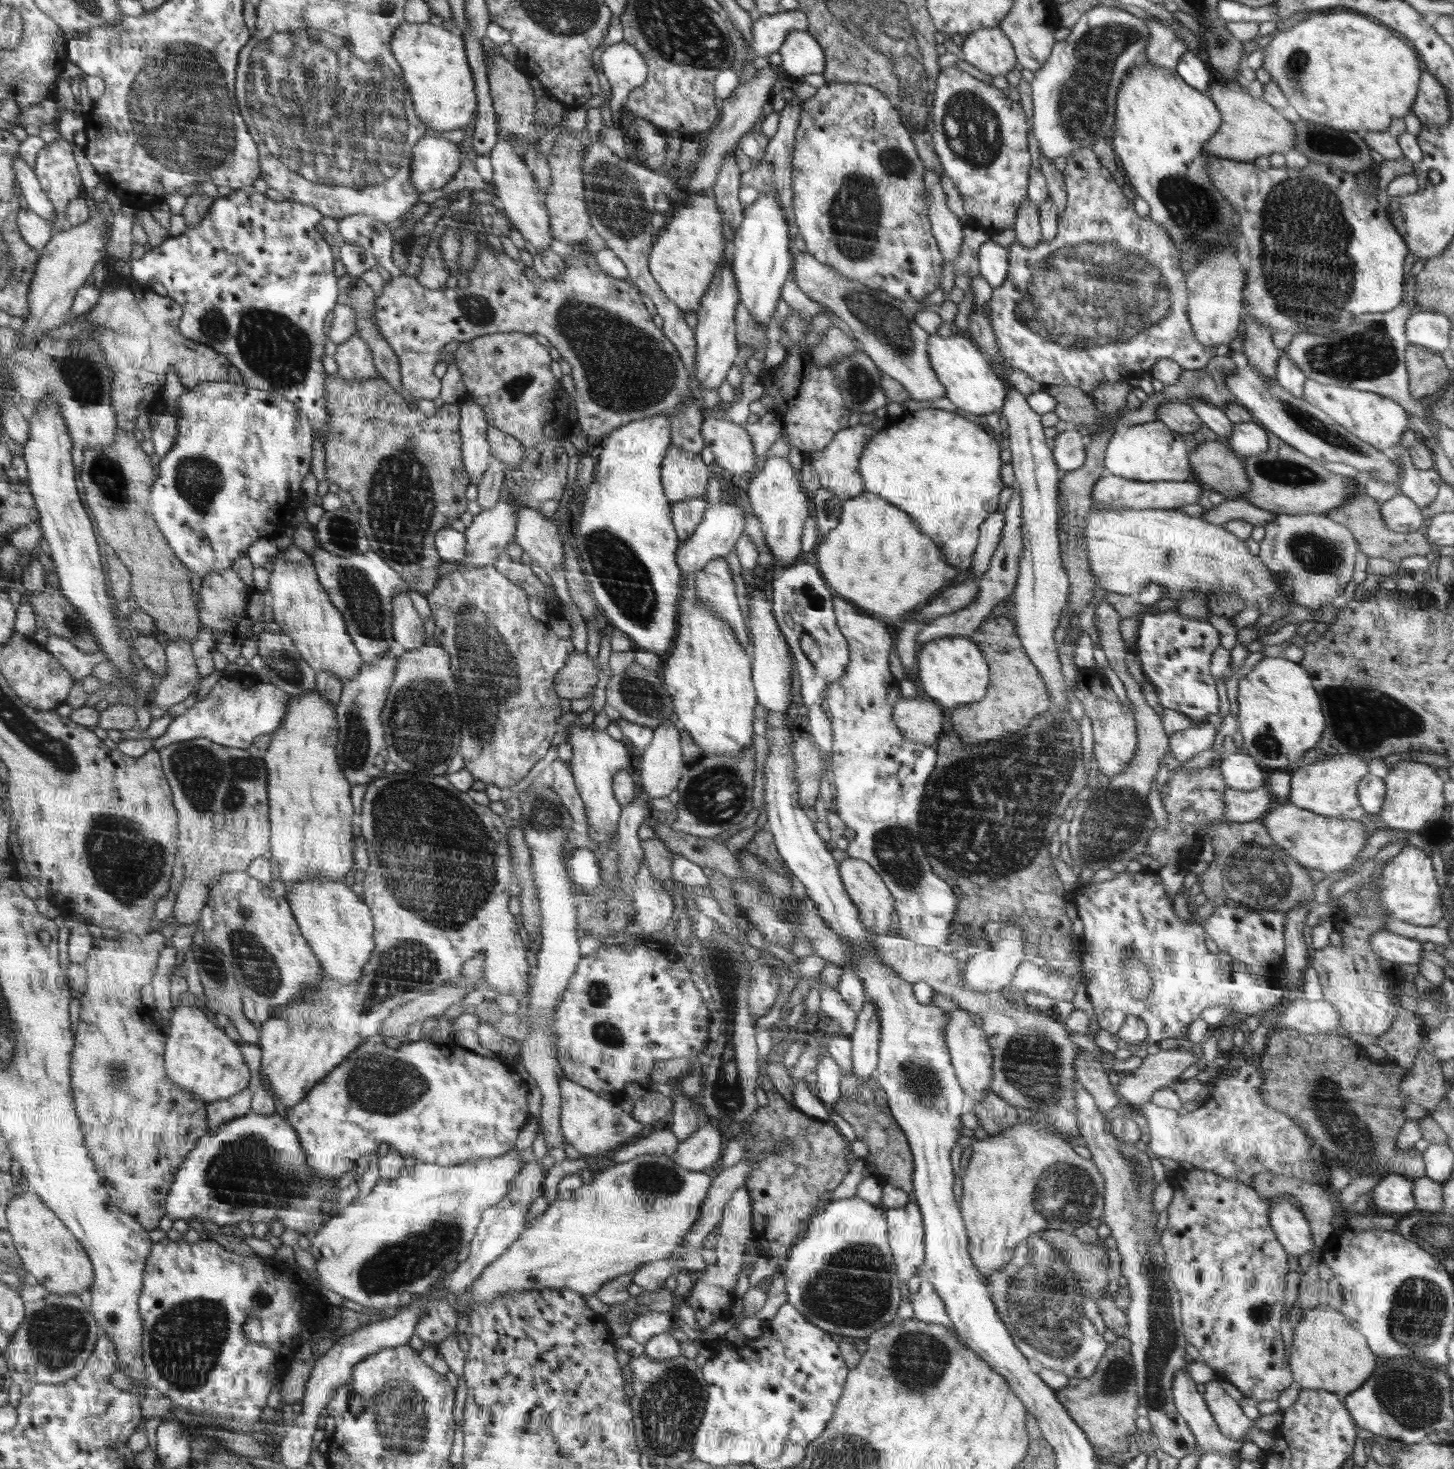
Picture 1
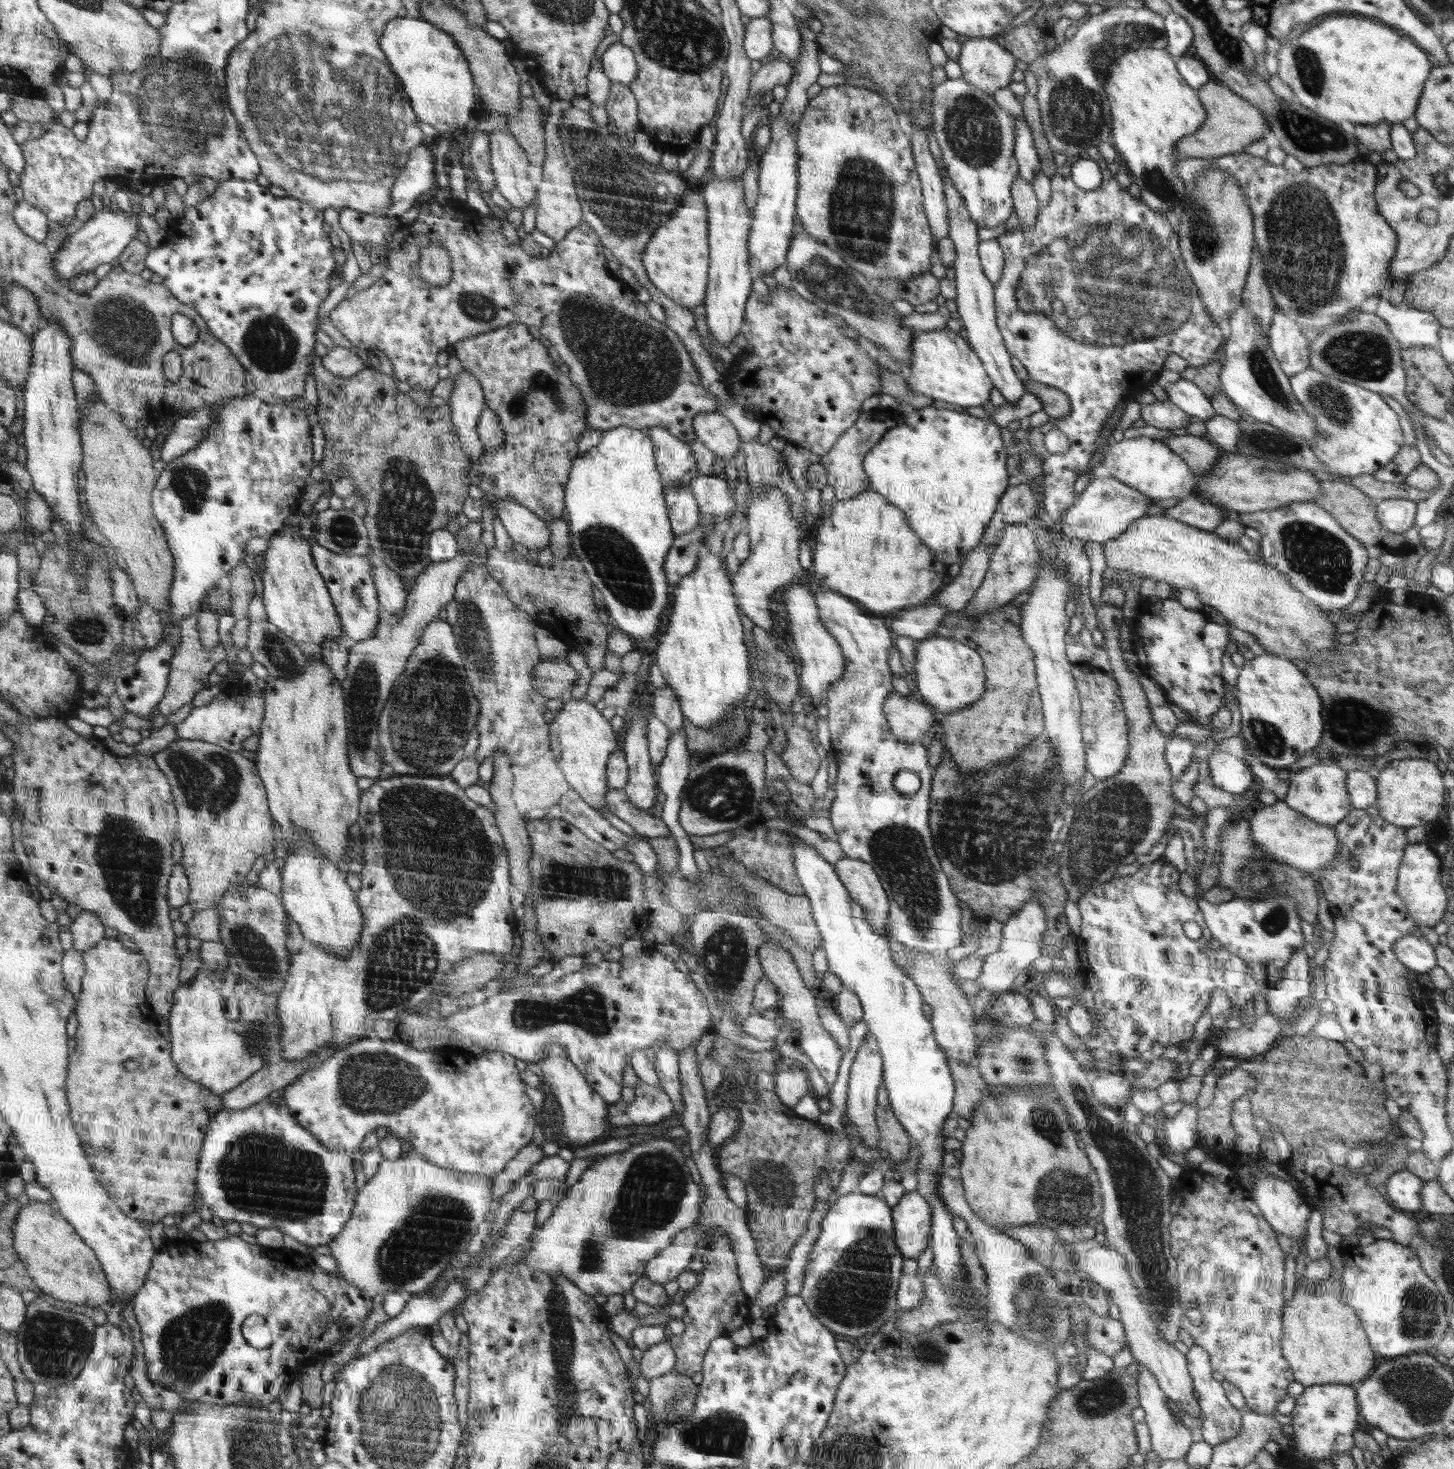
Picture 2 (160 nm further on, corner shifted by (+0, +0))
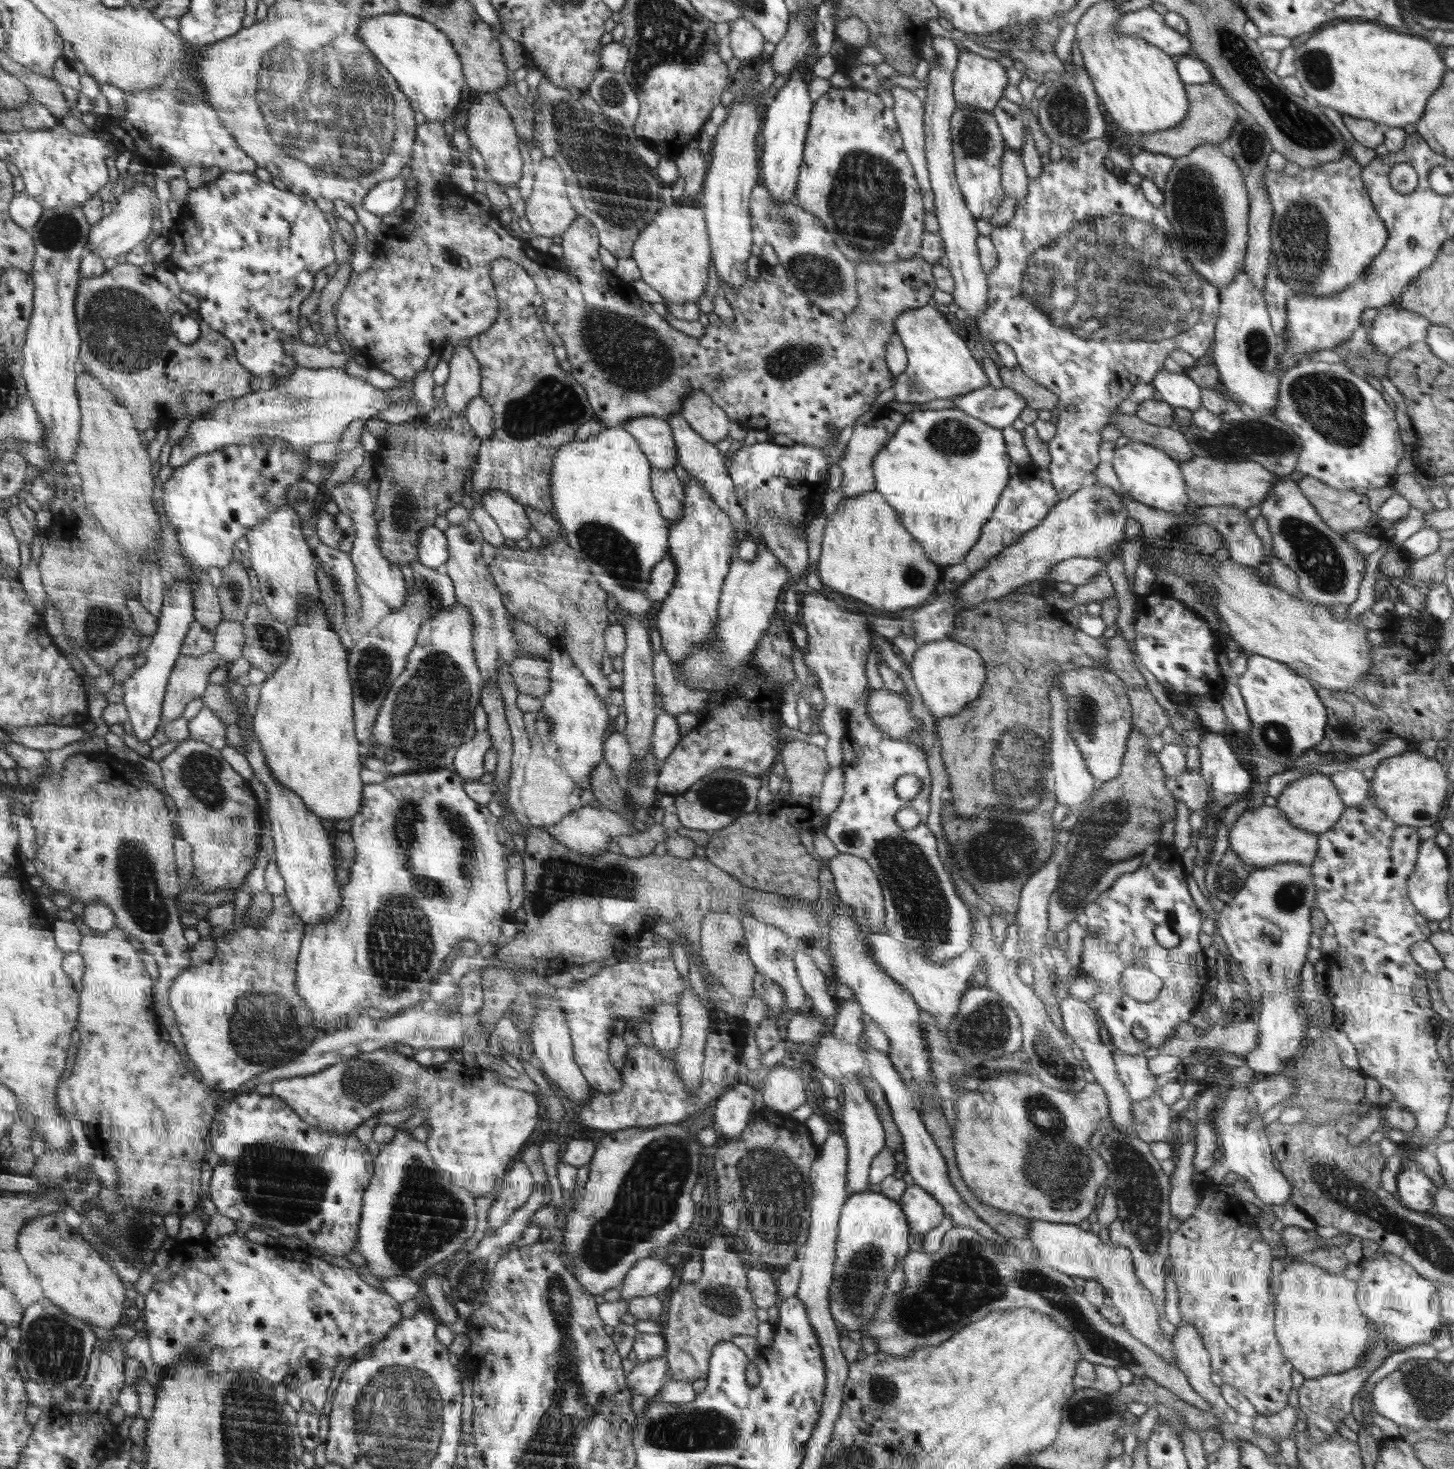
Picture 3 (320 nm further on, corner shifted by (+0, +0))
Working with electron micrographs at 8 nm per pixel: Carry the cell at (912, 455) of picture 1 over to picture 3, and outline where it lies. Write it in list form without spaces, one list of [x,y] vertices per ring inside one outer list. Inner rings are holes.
[[[916,410],[905,415],[894,437],[872,461],[874,491],[882,494],[894,507],[906,530],[922,544],[925,554],[940,566],[949,567],[962,563],[980,540],[981,530],[993,516],[1010,476],[1010,456],[1003,430],[989,426],[980,419],[959,410]]]

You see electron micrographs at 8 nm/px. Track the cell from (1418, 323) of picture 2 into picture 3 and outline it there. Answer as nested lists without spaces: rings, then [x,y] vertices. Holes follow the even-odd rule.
[[[1391,303],[1379,308],[1378,315],[1371,322],[1370,327],[1367,330],[1367,337],[1375,350],[1391,357],[1393,354],[1408,348],[1413,342],[1423,341],[1430,323],[1431,322],[1427,318],[1424,318],[1411,310],[1393,307]]]

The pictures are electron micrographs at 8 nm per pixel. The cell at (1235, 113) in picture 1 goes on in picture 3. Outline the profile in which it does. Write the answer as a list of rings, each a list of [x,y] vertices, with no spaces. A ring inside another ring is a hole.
[[[1211,82],[1185,84],[1184,88],[1188,97],[1189,111],[1182,122],[1168,130],[1144,133],[1137,138],[1138,145],[1136,145],[1135,151],[1142,150],[1171,157],[1181,157],[1194,150],[1195,146],[1204,143],[1219,145],[1222,140],[1230,136],[1234,123],[1238,120],[1238,113],[1236,113],[1234,104],[1224,95],[1224,91]]]

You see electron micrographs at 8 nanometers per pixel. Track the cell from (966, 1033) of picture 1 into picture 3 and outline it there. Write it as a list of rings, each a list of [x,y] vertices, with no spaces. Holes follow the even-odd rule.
[[[887,933],[868,934],[866,941],[870,943],[869,948],[874,955],[874,961],[886,971],[886,975],[906,987],[916,999],[917,1005],[933,1014],[937,1020],[936,1027],[947,1035],[950,1021],[958,1010],[962,996],[972,984],[973,973],[981,963],[982,955],[978,951],[966,950],[946,965],[938,965]]]

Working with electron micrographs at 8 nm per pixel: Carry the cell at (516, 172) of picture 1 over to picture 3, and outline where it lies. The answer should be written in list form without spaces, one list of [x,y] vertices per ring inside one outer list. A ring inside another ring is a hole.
[[[478,92],[477,99],[468,108],[468,138],[472,148],[476,148],[484,159],[488,175],[493,178],[501,188],[515,186],[522,176],[522,158],[518,150],[518,137],[512,126],[511,114],[508,114],[494,93]]]

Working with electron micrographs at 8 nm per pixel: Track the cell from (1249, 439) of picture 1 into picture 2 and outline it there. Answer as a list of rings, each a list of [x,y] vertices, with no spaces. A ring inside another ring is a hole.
[[[1216,413],[1216,416],[1212,416],[1205,424],[1208,429],[1206,438],[1212,444],[1223,452],[1232,454],[1236,452],[1236,446],[1242,440],[1242,429],[1238,427],[1238,423]]]

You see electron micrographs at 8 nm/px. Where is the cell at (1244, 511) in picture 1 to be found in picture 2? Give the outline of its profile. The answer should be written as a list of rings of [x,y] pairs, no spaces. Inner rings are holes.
[[[1190,496],[1166,509],[1162,515],[1200,530],[1213,531],[1224,519],[1229,517],[1230,513],[1232,514],[1233,511],[1227,510],[1223,506]]]

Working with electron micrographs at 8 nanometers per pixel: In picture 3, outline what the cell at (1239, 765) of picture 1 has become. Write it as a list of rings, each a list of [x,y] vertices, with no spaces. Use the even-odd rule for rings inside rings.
[[[1212,732],[1203,733],[1200,743],[1200,767],[1203,779],[1214,791],[1223,794],[1241,794],[1251,791],[1255,785],[1252,771],[1230,749],[1223,735]]]

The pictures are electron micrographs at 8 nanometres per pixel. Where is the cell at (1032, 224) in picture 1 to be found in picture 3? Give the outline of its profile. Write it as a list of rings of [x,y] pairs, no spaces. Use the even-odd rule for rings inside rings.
[[[1008,145],[1005,146],[1001,158],[1001,183],[1005,196],[1013,198],[1016,202],[1025,199],[1029,176],[1019,154]]]

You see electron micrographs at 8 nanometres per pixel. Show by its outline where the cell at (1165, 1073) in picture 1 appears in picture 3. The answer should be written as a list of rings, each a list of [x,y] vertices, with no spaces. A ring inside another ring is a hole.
[[[1010,1071],[1000,1074],[988,1076],[982,1079],[976,1090],[966,1091],[957,1099],[956,1123],[953,1133],[953,1147],[956,1156],[956,1168],[959,1169],[960,1175],[964,1183],[974,1193],[974,1196],[993,1207],[1026,1217],[1028,1219],[1036,1219],[1044,1222],[1053,1222],[1060,1224],[1079,1225],[1082,1220],[1086,1220],[1088,1215],[1096,1208],[1096,1192],[1100,1186],[1106,1183],[1108,1177],[1109,1166],[1099,1155],[1096,1149],[1090,1147],[1090,1138],[1096,1132],[1098,1123],[1108,1117],[1109,1106],[1106,1098],[1105,1090],[1093,1081],[1083,1086],[1077,1093],[1064,1092],[1047,1084],[1044,1084],[1034,1074],[1021,1074],[1018,1071]]]

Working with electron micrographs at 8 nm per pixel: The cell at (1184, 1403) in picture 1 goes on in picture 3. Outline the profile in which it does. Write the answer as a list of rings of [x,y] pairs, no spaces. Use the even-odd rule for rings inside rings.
[[[1029,1219],[1027,1238],[1034,1244],[1039,1260],[1052,1268],[1084,1279],[1096,1279],[1105,1288],[1106,1294],[1114,1299],[1121,1311],[1123,1327],[1150,1350],[1162,1357],[1170,1366],[1175,1366],[1173,1344],[1160,1330],[1158,1310],[1153,1303],[1151,1292],[1136,1278],[1130,1250],[1110,1244],[1104,1235],[1084,1231],[1079,1225],[1060,1224]]]

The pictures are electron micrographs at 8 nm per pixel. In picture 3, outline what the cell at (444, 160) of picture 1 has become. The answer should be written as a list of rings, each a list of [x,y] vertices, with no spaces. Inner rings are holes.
[[[402,175],[385,180],[370,190],[361,205],[369,213],[382,218],[401,208],[401,202],[407,190]]]

